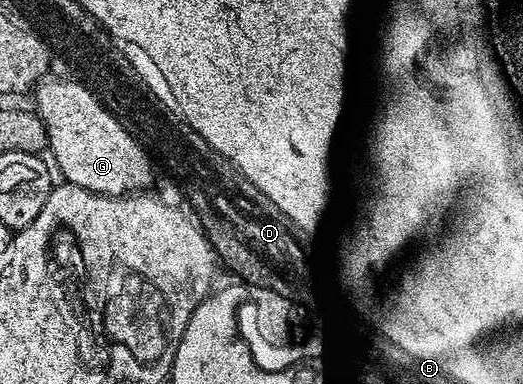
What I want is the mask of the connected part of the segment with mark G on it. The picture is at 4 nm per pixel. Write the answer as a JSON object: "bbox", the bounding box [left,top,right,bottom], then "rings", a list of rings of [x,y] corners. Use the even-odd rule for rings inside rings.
{"bbox":[33,78,152,196],"rings":[[[46,78],[42,84],[34,86],[34,94],[33,111],[39,116],[42,131],[45,133],[46,147],[51,147],[51,156],[55,159],[60,174],[63,175],[60,177],[66,183],[76,184],[102,196],[135,194],[146,189],[143,187],[151,180],[152,161],[144,145],[127,132],[122,119],[118,115],[115,117],[113,114],[115,112],[107,107],[88,85],[74,79]]]}

